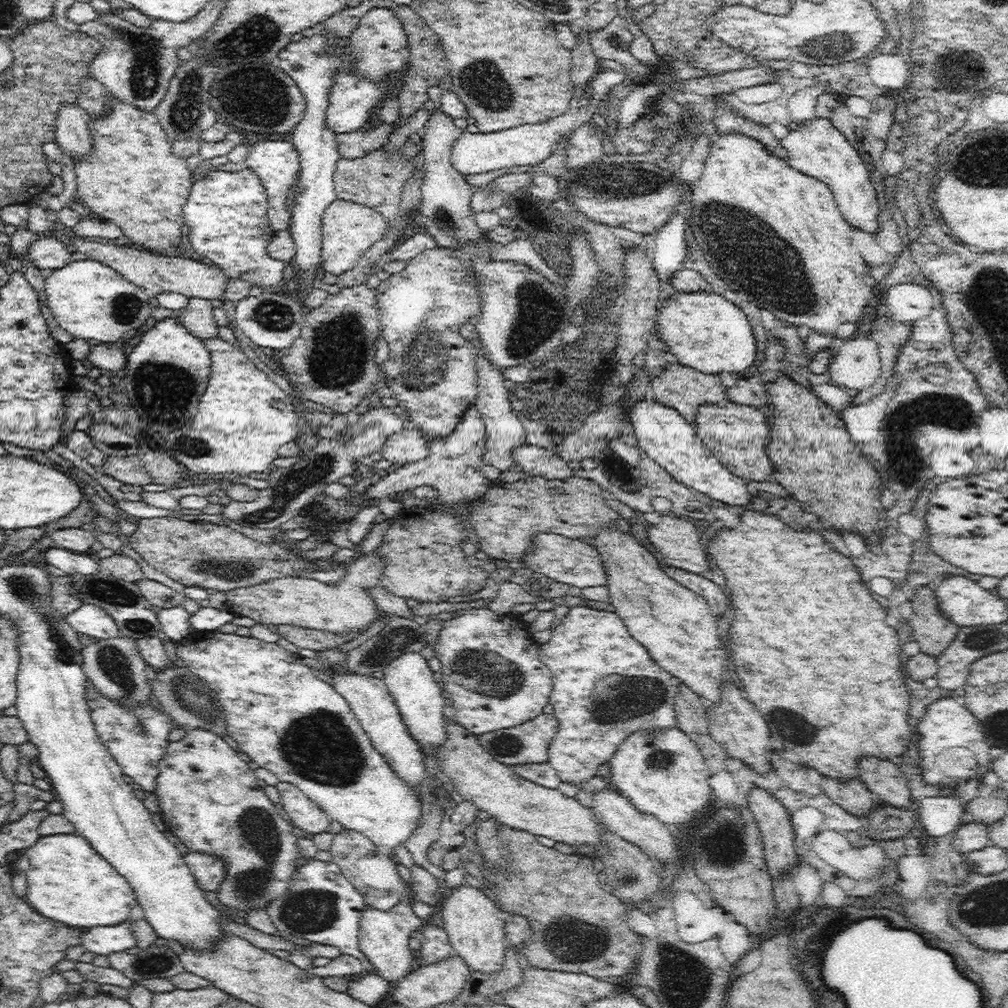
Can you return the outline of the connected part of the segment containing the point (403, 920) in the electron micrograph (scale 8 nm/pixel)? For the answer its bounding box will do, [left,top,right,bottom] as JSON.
[360,892,423,982]

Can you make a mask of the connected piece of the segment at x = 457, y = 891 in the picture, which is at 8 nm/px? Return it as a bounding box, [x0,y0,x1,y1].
[442,886,507,972]

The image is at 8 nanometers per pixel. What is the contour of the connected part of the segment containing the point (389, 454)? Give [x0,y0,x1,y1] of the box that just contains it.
[377,422,429,464]

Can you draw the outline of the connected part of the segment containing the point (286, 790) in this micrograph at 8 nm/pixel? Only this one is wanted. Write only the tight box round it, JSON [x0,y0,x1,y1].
[275,782,332,835]

